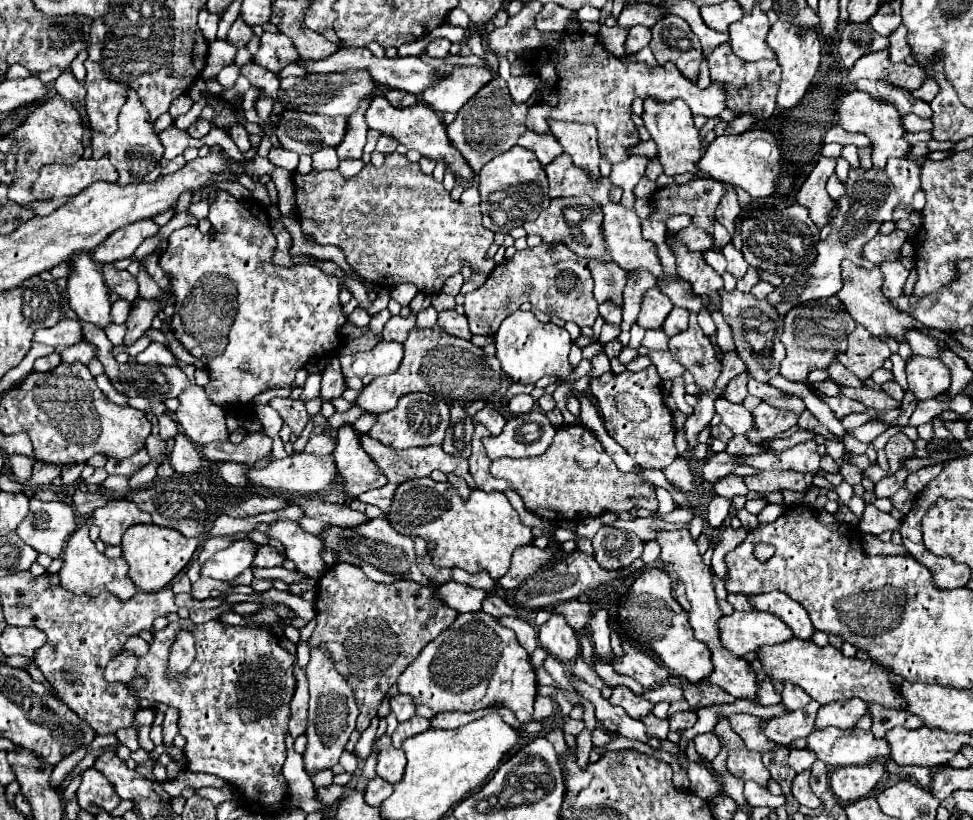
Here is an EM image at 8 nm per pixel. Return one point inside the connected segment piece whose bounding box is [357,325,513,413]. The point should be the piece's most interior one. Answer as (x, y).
(454, 370)

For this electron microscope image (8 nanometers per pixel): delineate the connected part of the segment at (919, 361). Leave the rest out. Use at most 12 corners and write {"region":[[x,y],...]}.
{"region":[[914,355],[907,381],[915,399],[945,393],[951,375],[939,359]]}

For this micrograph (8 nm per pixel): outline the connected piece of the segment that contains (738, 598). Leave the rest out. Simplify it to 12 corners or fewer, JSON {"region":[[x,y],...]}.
{"region":[[729,593],[727,601],[735,611],[751,611],[745,595]]}

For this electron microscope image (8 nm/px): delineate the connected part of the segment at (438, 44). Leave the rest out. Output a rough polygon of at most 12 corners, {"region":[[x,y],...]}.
{"region":[[433,39],[425,47],[429,57],[445,57],[451,41]]}

